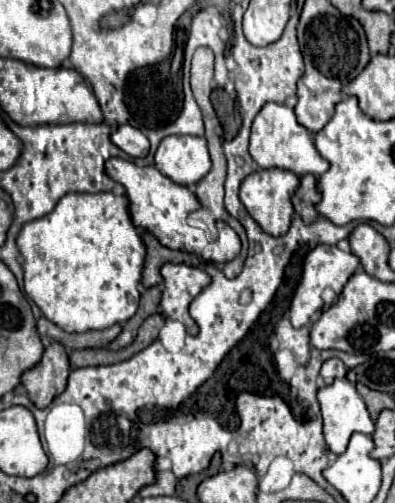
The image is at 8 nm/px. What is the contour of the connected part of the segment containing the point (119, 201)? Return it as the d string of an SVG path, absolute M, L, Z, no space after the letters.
M113 192L65 194L49 214L21 228L17 248L23 256L27 296L39 306L45 318L65 332L103 330L113 324L123 324L135 314L145 246L129 218L125 196L115 196Z

